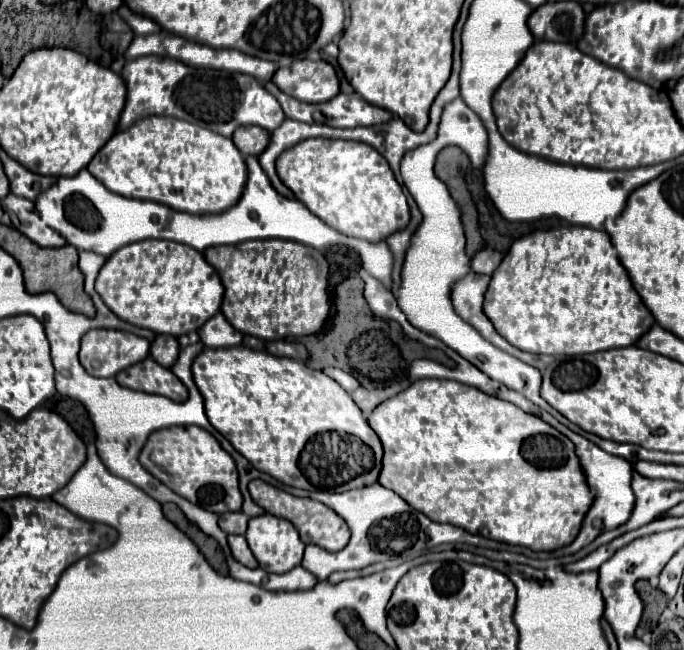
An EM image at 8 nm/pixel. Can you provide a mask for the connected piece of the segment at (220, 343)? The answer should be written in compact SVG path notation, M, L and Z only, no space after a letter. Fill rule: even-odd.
M218 312L216 316L212 316L200 330L200 340L208 346L208 348L226 348L226 346L236 346L242 342L242 334L236 332L236 328L232 328L228 324L228 320L224 318L222 312Z

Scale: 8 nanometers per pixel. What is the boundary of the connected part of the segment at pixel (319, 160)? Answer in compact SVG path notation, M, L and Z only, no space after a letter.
M308 138L286 150L284 156L276 160L276 170L280 180L294 192L294 196L306 204L306 208L320 216L328 226L338 232L368 242L380 242L394 232L404 230L410 224L410 208L402 186L396 182L384 156L380 156L372 146L354 140L328 140L328 138Z

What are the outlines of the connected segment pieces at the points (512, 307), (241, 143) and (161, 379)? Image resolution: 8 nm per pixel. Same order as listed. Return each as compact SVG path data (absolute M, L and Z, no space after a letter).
M580 226L538 230L518 238L496 268L484 300L484 312L498 334L512 346L532 354L574 356L636 344L656 320L634 290L628 272L610 242L606 230Z
M242 126L234 132L232 142L244 156L260 156L270 144L270 132L260 126Z
M150 356L126 370L122 370L116 376L118 384L132 388L132 390L142 390L148 394L160 394L166 396L174 402L184 402L188 400L188 390L186 386L172 374L172 370L156 364Z

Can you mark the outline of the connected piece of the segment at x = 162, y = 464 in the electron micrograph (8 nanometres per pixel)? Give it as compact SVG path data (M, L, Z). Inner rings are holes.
M172 426L152 432L140 452L140 464L176 494L210 512L236 512L242 506L238 470L232 456L200 426Z

